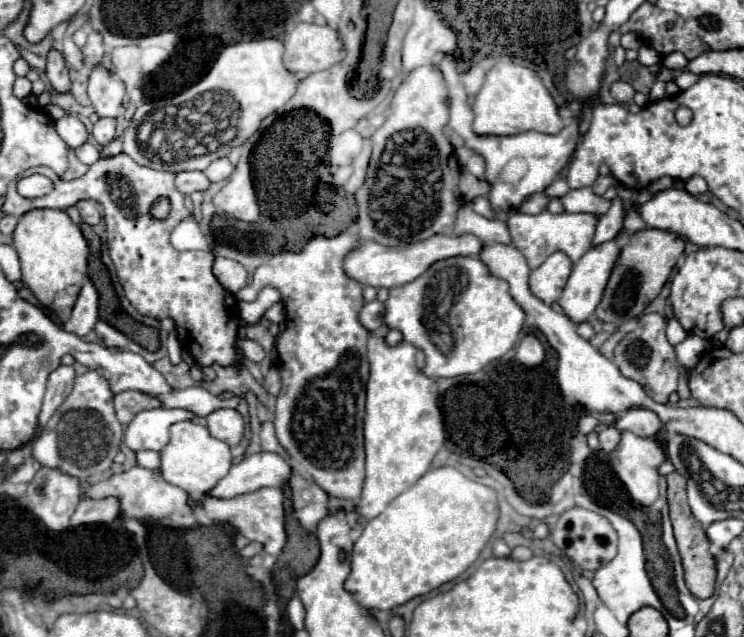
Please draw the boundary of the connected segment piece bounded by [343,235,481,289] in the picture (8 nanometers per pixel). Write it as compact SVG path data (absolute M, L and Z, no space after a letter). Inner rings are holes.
M433 235L433 239L425 239L421 243L407 243L405 247L385 247L381 243L363 241L359 247L349 251L343 259L343 271L347 277L355 279L361 285L371 287L385 287L393 289L405 283L411 283L419 275L423 275L435 261L457 257L457 255L479 255L481 241L473 235L461 235L461 237L447 237L447 235Z

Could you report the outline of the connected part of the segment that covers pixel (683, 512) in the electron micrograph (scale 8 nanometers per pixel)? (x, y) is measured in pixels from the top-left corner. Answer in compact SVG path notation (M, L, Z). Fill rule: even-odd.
M677 471L667 475L667 501L669 501L669 515L675 531L675 541L679 547L679 555L683 561L683 573L685 573L685 585L697 599L707 599L713 595L715 589L715 559L709 551L709 539L705 535L703 525L693 517L689 505L687 505L687 493L685 493L685 477Z

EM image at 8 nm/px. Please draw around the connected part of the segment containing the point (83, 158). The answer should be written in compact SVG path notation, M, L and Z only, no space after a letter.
M83 143L81 147L75 149L75 157L85 165L93 165L99 159L99 149L91 143Z

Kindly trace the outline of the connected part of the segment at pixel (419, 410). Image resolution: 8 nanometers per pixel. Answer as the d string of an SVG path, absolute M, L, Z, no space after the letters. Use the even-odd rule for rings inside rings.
M369 335L369 365L371 375L367 381L365 404L365 487L361 501L357 505L357 513L367 519L377 517L395 497L405 493L421 475L427 473L433 457L445 443L445 427L441 419L441 411L437 405L437 383L423 373L417 371L415 365L417 349L411 343L401 341L399 345L387 345L385 339L377 335Z

